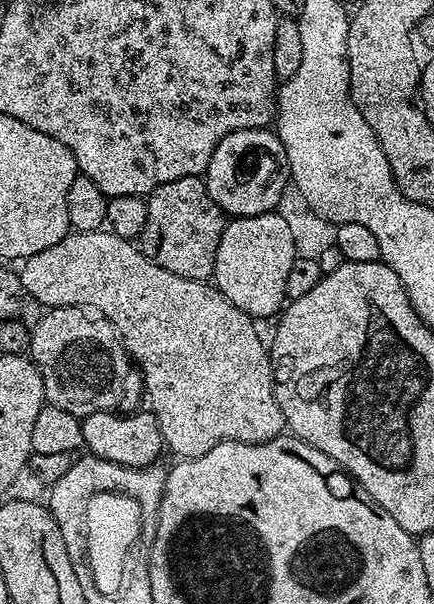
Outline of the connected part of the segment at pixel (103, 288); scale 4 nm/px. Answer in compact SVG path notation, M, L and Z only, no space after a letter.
M110 229L102 230L81 230L78 232L68 232L61 241L53 244L53 248L45 248L45 252L37 252L37 256L29 256L23 263L23 270L18 271L19 279L23 285L24 295L28 298L35 298L44 308L53 306L92 306L103 313L119 337L123 340L123 345L130 357L139 365L139 370L143 373L143 382L147 385L147 398L151 401L150 413L155 415L157 424L161 428L164 447L168 451L172 450L176 459L196 458L205 456L209 448L213 448L222 442L268 442L280 437L284 433L285 423L283 413L275 399L275 379L271 373L271 355L268 347L259 339L259 334L255 331L256 323L241 308L237 308L215 289L214 285L207 282L189 280L185 276L173 276L173 272L165 272L153 260L149 260L143 255L142 249L134 241L122 238L111 233Z

